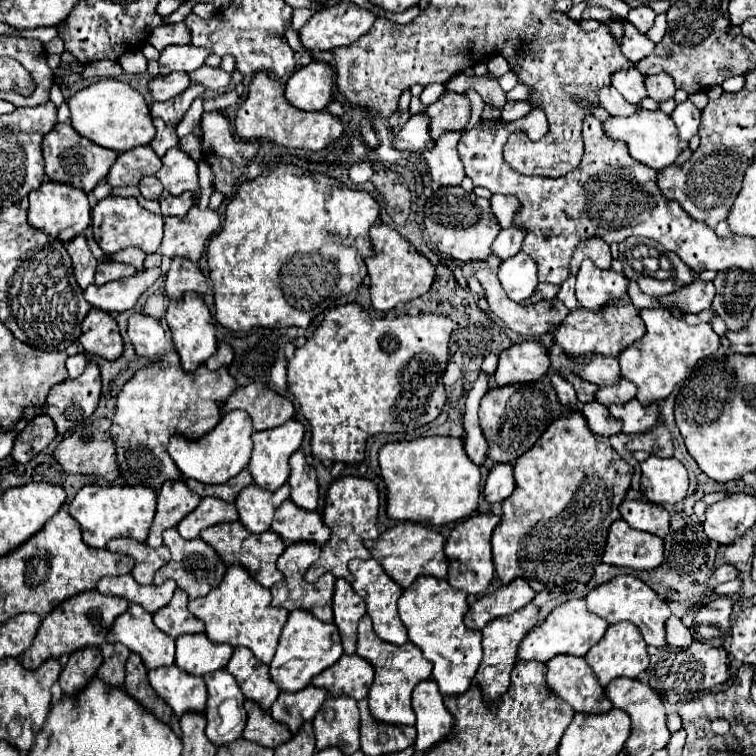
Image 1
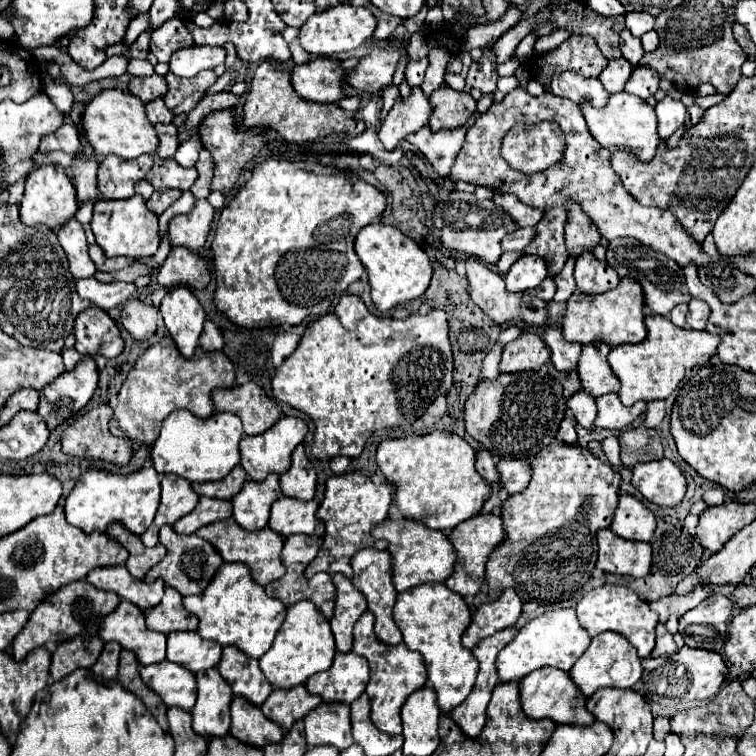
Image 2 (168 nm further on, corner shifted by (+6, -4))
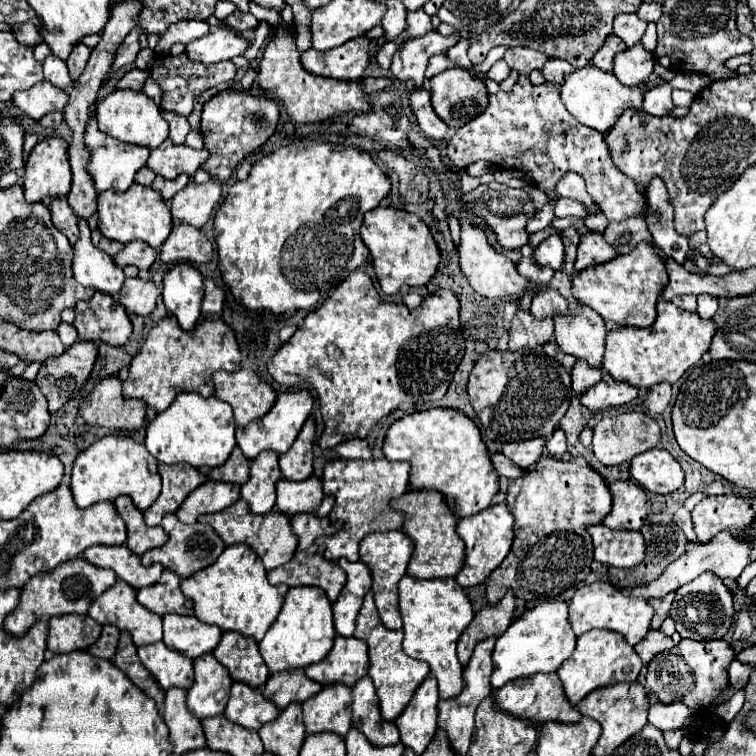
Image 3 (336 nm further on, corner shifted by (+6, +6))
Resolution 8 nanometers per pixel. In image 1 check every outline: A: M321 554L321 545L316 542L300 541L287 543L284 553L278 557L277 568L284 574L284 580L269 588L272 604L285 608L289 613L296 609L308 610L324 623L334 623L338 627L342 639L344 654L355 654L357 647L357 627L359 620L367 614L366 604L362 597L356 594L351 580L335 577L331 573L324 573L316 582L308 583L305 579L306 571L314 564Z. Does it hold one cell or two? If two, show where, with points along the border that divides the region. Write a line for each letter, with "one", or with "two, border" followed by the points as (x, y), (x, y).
A: two, border (337, 577), (334, 582), (332, 595), (333, 622)

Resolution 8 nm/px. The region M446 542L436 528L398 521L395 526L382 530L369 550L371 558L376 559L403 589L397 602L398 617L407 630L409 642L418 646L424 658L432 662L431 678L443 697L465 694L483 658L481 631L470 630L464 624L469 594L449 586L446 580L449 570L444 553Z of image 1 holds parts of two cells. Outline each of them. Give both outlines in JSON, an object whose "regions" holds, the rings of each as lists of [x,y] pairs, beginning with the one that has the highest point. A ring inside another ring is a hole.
{"regions":[[[[398,521],[395,526],[382,530],[379,538],[370,546],[371,558],[376,559],[384,567],[402,589],[409,588],[419,576],[430,575],[438,579],[446,579],[449,562],[444,553],[447,539],[436,528],[422,524]]],[[[423,575],[416,578],[409,588],[403,589],[397,602],[398,617],[407,630],[409,642],[418,646],[424,658],[432,662],[431,678],[443,697],[465,694],[482,663],[482,633],[470,630],[464,624],[469,610],[468,595],[449,586],[446,579]]]]}

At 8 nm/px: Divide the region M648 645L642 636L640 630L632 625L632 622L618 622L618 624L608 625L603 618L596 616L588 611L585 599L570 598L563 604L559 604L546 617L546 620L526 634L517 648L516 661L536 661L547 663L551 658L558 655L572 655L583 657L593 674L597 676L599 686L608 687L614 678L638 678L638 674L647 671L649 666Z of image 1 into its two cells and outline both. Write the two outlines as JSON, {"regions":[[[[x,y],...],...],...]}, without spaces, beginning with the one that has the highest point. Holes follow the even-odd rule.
{"regions":[[[[570,598],[556,606],[544,622],[526,634],[518,645],[516,661],[547,663],[551,658],[564,654],[584,657],[588,650],[602,639],[608,627],[608,622],[588,611],[585,599]]],[[[618,622],[618,624],[609,625],[602,639],[588,650],[585,659],[586,663],[597,676],[599,686],[608,687],[614,678],[638,678],[638,674],[647,671],[649,666],[648,645],[642,636],[640,630],[632,625],[632,622]]]]}

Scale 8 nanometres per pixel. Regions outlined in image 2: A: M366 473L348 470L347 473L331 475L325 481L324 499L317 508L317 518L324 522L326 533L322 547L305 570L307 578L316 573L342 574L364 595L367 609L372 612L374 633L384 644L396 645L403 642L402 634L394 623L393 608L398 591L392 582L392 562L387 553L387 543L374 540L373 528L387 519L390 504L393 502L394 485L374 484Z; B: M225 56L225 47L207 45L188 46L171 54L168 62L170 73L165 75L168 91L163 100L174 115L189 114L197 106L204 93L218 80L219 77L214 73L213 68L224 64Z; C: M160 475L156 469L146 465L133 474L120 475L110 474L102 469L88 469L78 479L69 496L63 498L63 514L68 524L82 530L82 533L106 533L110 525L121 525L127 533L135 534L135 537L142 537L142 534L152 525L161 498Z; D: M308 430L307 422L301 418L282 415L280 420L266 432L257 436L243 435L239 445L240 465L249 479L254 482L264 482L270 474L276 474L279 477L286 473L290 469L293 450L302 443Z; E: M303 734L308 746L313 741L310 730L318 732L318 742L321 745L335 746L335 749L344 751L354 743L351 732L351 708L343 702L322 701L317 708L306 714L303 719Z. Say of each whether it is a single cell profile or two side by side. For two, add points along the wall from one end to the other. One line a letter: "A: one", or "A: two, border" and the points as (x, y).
A: two, border (385, 548), (380, 550), (371, 546), (360, 549), (349, 560), (352, 571), (351, 579)
B: two, border (212, 69), (202, 69), (189, 77), (170, 73)
C: one
D: one
E: one

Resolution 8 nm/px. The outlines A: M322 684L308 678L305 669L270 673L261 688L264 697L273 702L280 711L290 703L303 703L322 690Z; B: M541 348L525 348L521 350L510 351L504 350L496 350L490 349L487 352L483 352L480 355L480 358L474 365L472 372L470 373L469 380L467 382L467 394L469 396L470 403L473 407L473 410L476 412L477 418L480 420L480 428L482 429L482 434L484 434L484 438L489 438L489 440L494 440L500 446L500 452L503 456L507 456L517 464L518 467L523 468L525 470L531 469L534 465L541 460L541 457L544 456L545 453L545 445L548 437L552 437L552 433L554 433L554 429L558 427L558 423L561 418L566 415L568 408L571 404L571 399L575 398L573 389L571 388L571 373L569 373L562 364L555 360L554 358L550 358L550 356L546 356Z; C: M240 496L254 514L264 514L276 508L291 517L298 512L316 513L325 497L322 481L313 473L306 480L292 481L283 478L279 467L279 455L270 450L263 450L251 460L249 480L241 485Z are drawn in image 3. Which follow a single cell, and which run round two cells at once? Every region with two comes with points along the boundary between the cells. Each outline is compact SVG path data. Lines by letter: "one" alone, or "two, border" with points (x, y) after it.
A: one
B: two, border (546, 439), (543, 436), (531, 436), (528, 439), (505, 441), (500, 446)
C: two, border (282, 478), (275, 484), (276, 507)

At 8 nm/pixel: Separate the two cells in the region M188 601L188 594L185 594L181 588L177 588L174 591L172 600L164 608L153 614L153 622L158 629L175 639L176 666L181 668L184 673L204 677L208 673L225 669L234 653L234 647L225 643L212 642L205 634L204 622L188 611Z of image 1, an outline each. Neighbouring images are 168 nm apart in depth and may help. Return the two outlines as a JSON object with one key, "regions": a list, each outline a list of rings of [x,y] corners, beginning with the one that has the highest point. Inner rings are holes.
{"regions":[[[[177,588],[172,600],[153,614],[156,627],[172,639],[177,639],[184,634],[205,633],[204,622],[188,611],[188,601],[188,594]]],[[[205,633],[184,634],[175,639],[176,666],[195,676],[225,669],[233,653],[233,646],[212,642]]]]}

